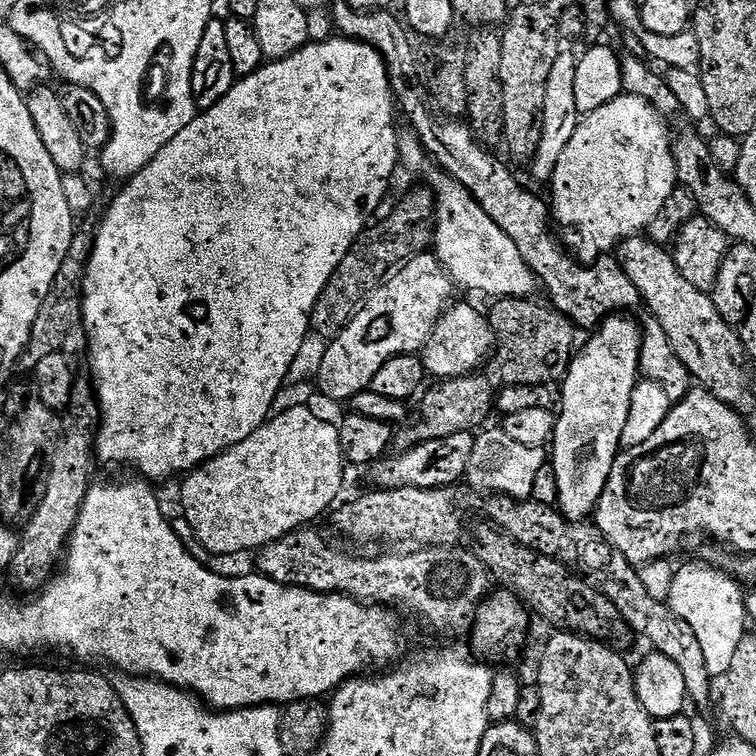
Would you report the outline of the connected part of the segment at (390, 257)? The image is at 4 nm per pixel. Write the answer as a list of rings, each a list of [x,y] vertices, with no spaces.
[[[421,186],[417,192],[406,193],[385,220],[377,219],[365,228],[322,290],[312,311],[311,331],[315,335],[317,332],[320,336],[335,338],[373,292],[390,282],[390,278],[401,272],[415,256],[425,255],[433,247],[435,218],[435,195],[431,188]]]

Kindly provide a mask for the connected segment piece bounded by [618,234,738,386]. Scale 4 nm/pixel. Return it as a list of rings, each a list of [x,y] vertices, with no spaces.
[[[643,235],[629,236],[619,245],[618,259],[622,270],[634,282],[643,307],[648,307],[651,319],[657,320],[674,346],[674,354],[686,366],[689,377],[704,386],[729,383],[736,372],[732,361],[732,347],[737,347],[738,336],[734,328],[716,309],[713,297],[698,290],[678,274],[678,266],[672,261],[672,253],[666,247],[659,248]]]

